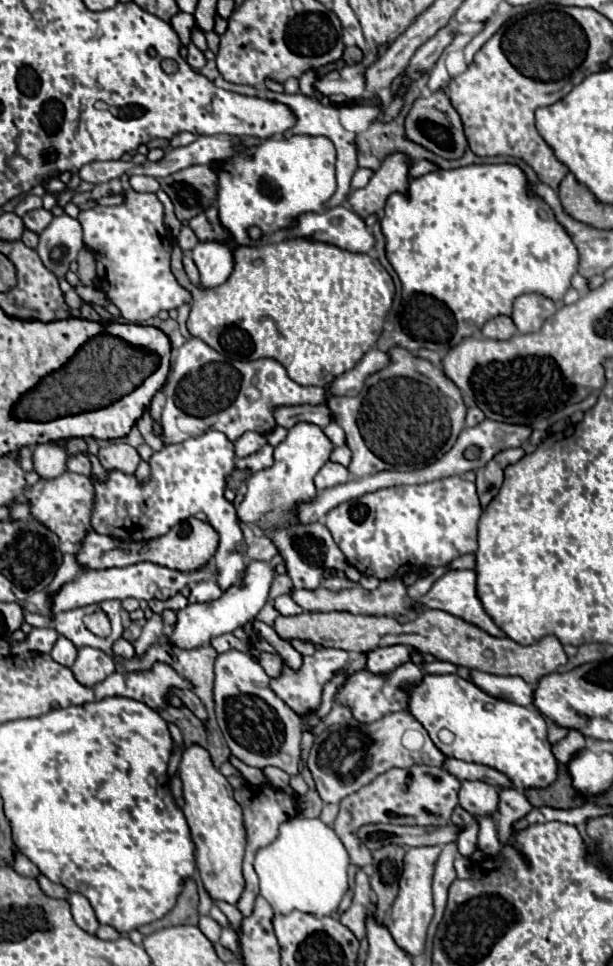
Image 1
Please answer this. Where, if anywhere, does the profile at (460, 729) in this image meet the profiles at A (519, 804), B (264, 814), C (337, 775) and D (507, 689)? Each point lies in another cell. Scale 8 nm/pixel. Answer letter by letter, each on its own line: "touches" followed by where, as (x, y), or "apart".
A: touches (517, 789)
B: apart
C: touches (426, 730)
D: touches (496, 697)

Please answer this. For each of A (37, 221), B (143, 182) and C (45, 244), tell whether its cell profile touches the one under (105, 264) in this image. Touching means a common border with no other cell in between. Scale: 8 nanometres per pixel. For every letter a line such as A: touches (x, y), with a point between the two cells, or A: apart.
A: apart
B: touches (141, 191)
C: touches (82, 231)

